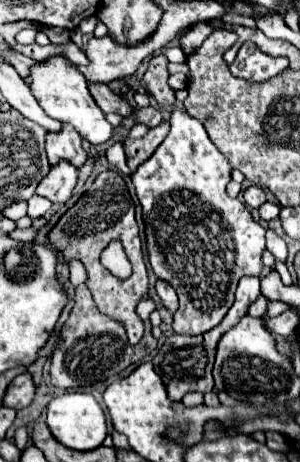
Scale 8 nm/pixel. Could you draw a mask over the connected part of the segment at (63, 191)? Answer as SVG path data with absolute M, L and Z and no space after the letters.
M57 164L39 182L37 194L51 200L53 204L65 204L71 198L75 184L77 184L77 170L71 168L71 164Z

